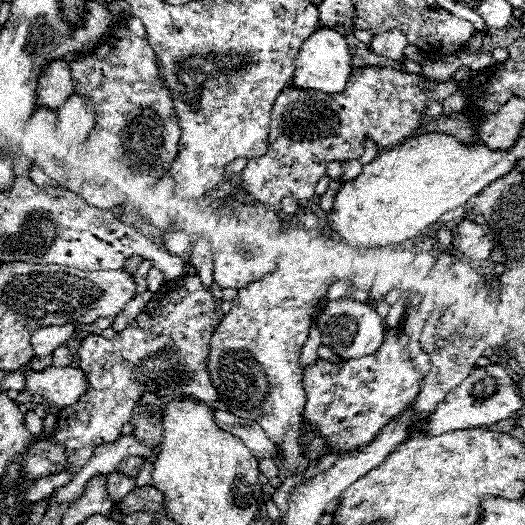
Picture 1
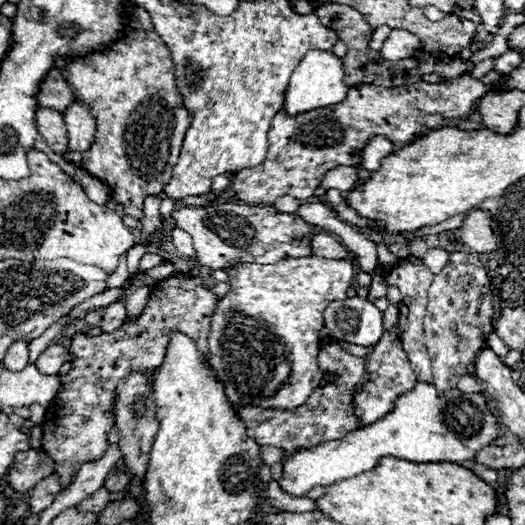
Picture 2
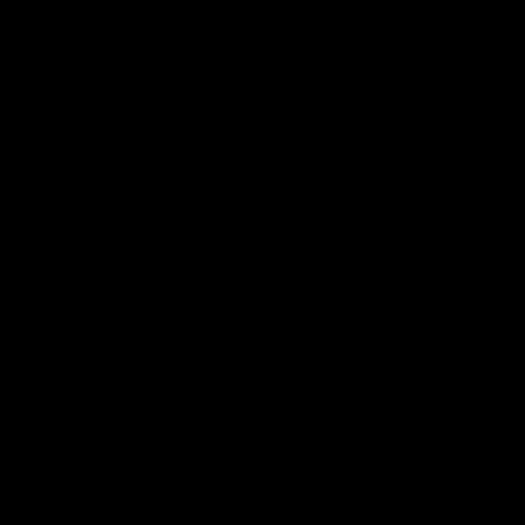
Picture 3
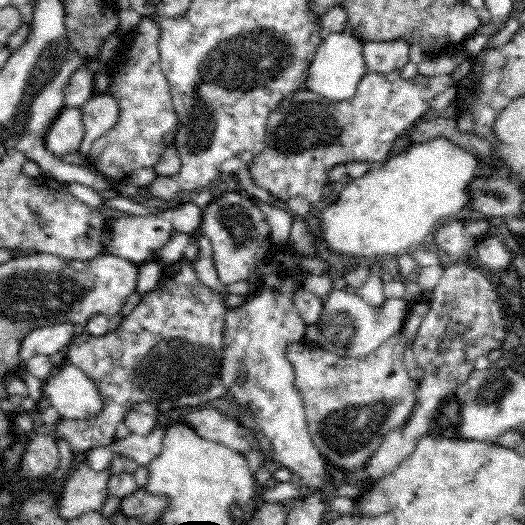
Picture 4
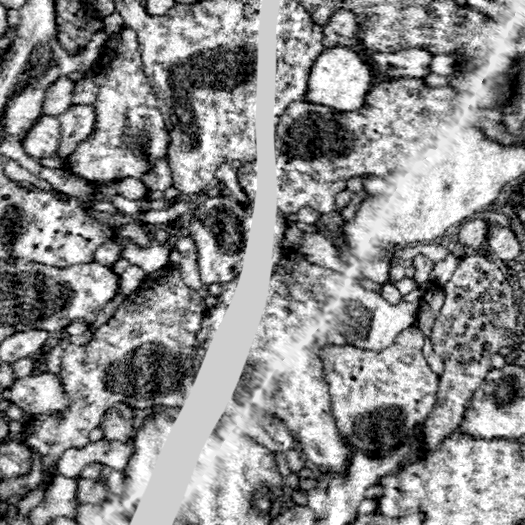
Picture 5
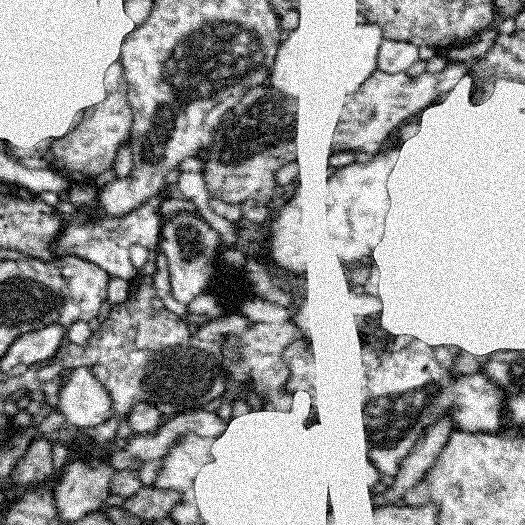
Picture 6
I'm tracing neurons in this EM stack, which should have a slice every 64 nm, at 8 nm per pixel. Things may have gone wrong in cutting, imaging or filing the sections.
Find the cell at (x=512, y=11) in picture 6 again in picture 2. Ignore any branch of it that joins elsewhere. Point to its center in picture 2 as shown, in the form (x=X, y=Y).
(x=489, y=5)

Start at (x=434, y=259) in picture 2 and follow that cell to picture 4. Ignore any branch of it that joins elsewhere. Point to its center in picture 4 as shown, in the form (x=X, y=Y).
(x=430, y=277)

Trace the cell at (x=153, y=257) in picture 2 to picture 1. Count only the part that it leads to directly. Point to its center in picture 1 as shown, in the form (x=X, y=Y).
(x=155, y=280)

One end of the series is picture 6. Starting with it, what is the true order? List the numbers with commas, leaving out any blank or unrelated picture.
6, 4, 5, 1, 2

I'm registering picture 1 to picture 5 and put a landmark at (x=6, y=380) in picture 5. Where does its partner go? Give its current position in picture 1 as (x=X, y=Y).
(x=41, y=371)

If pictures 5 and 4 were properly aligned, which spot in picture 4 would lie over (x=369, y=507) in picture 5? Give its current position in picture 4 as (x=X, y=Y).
(x=337, y=508)

